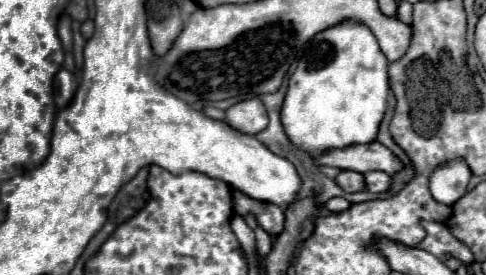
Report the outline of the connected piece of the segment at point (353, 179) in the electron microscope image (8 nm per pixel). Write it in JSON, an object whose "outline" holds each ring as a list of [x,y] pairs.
{"outline":[[[342,170],[334,182],[344,190],[344,192],[360,192],[364,190],[364,176],[360,172],[352,172],[352,170]]]}

